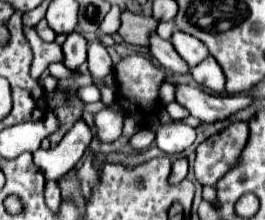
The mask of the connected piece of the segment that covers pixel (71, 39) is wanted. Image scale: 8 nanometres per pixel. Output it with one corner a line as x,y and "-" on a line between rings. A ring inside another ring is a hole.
79,31
69,33
67,41
63,43
63,55
63,63
69,69
77,69
87,59
87,39

